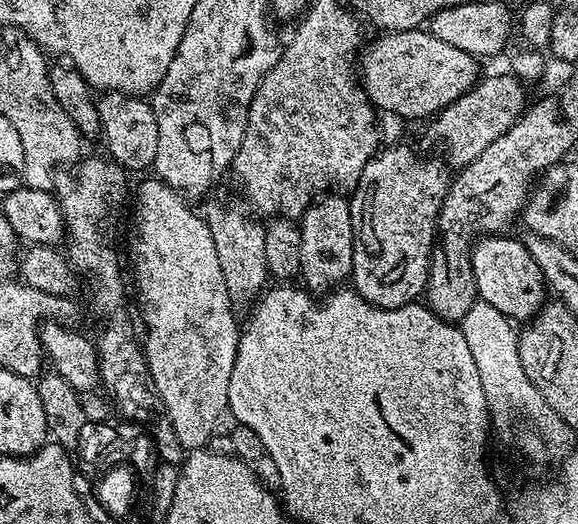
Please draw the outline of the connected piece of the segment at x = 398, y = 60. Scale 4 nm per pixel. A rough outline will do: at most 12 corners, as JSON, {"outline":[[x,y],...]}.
{"outline":[[429,30],[387,32],[360,56],[379,113],[434,118],[480,79]]}

